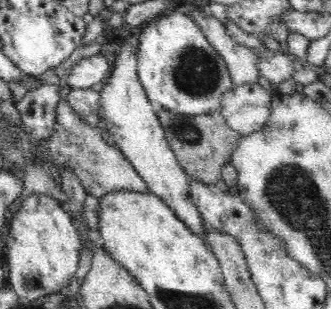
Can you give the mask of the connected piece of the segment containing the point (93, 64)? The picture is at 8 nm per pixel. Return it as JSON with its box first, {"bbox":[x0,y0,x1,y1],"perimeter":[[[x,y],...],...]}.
{"bbox":[66,54,110,90],"perimeter":[[[92,54],[88,58],[79,60],[76,66],[72,66],[68,70],[66,82],[71,90],[90,89],[93,85],[102,83],[107,78],[110,65],[104,55]]]}

